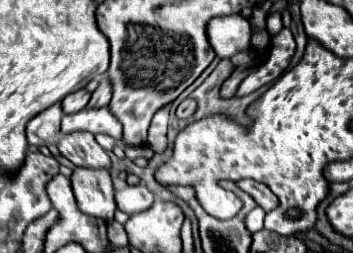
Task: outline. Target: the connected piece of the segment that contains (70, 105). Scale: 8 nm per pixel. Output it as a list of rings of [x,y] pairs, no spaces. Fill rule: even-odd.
[[[79,89],[79,91],[71,93],[71,95],[67,95],[67,97],[61,101],[61,107],[63,107],[65,113],[77,113],[77,111],[81,111],[81,109],[89,103],[89,97],[91,97],[89,91]]]

